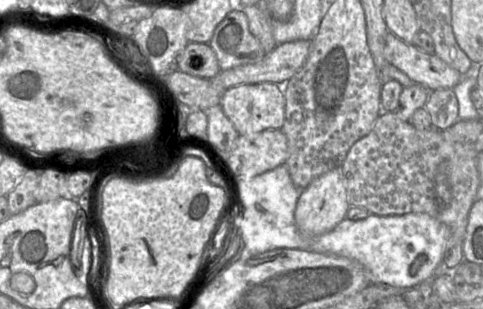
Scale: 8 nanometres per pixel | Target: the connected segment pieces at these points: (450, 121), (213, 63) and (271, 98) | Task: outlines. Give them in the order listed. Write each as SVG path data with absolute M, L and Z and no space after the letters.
M438 89L429 92L424 107L431 117L431 128L445 130L455 124L458 118L458 101L453 89Z
M189 42L177 57L177 68L203 79L214 78L221 70L208 43Z
M262 82L231 87L222 94L220 106L239 135L257 134L267 129L281 129L285 115L283 85Z

